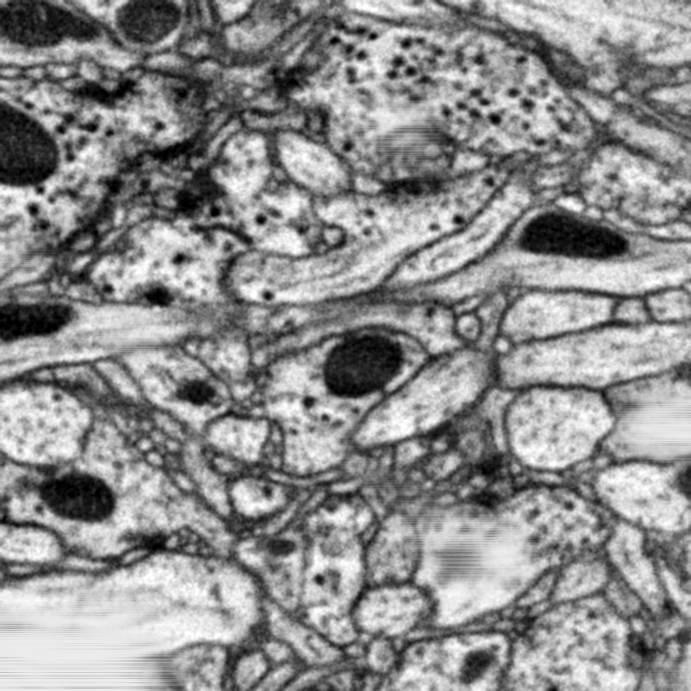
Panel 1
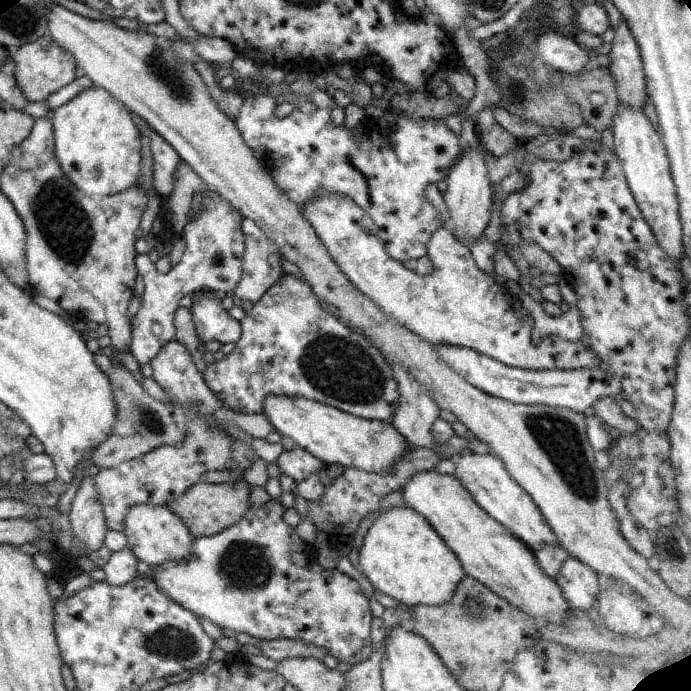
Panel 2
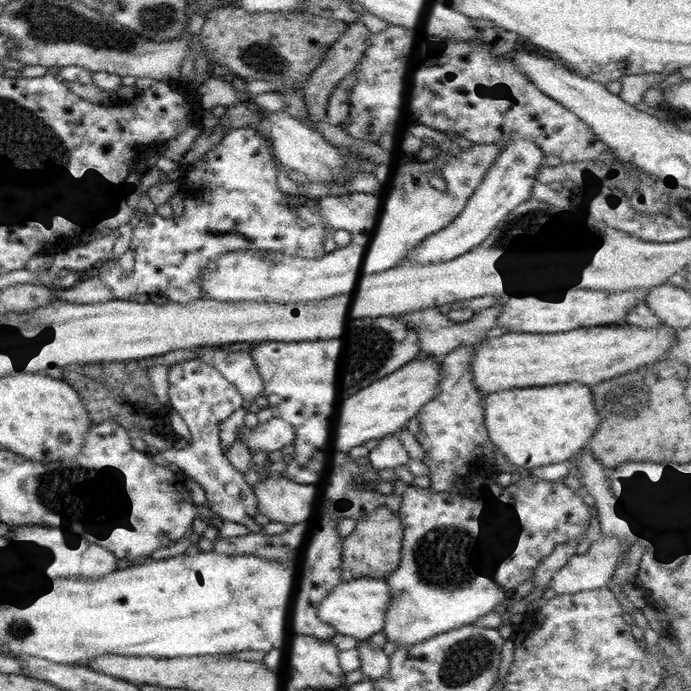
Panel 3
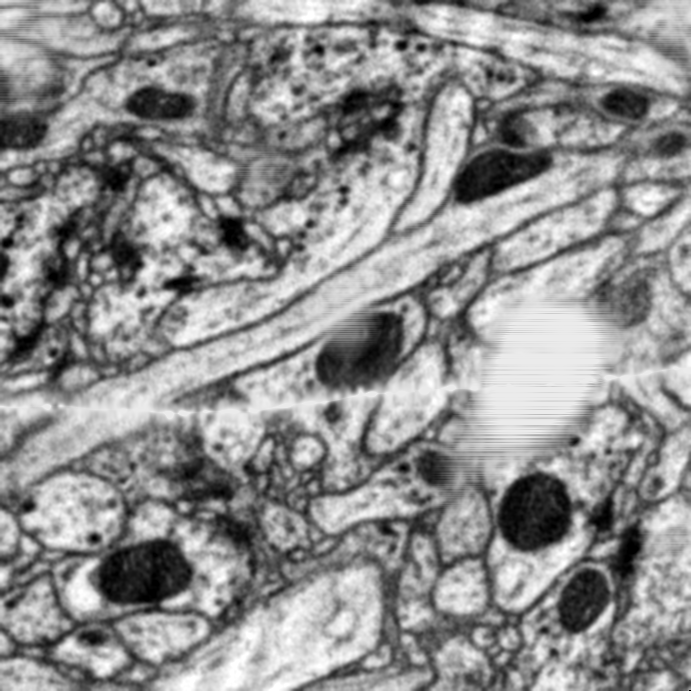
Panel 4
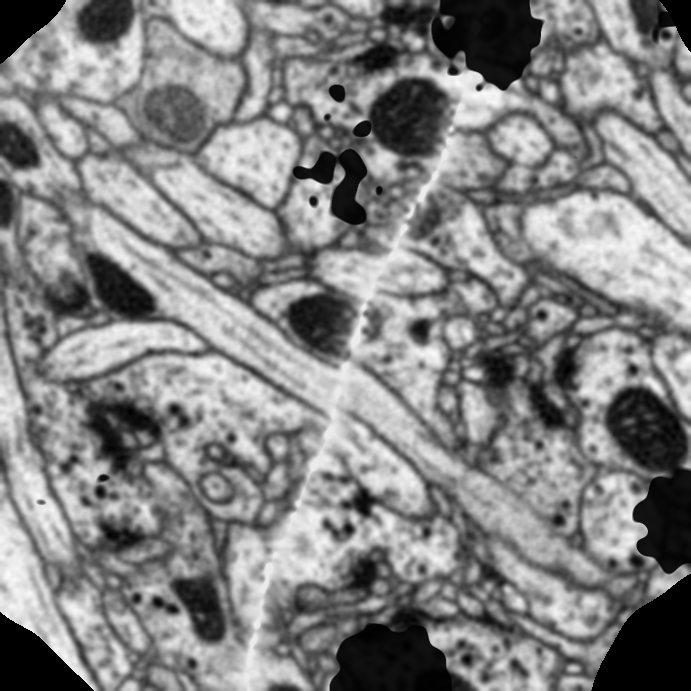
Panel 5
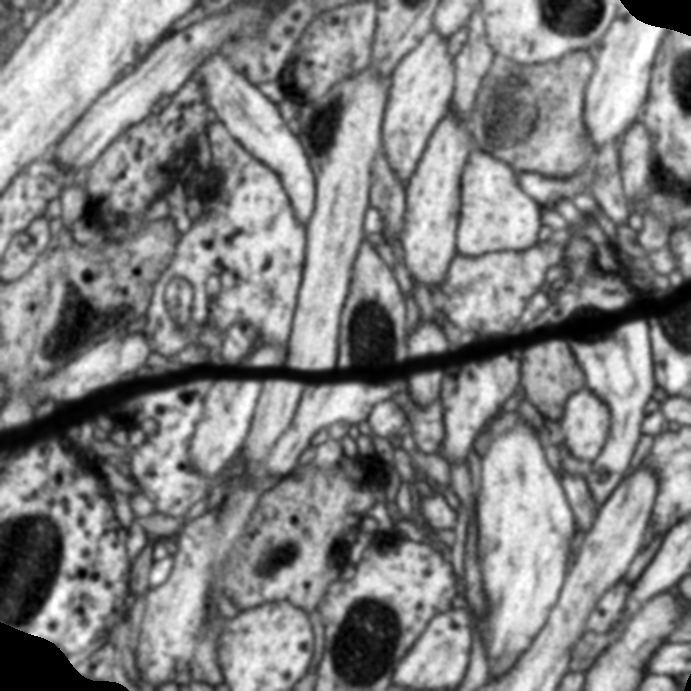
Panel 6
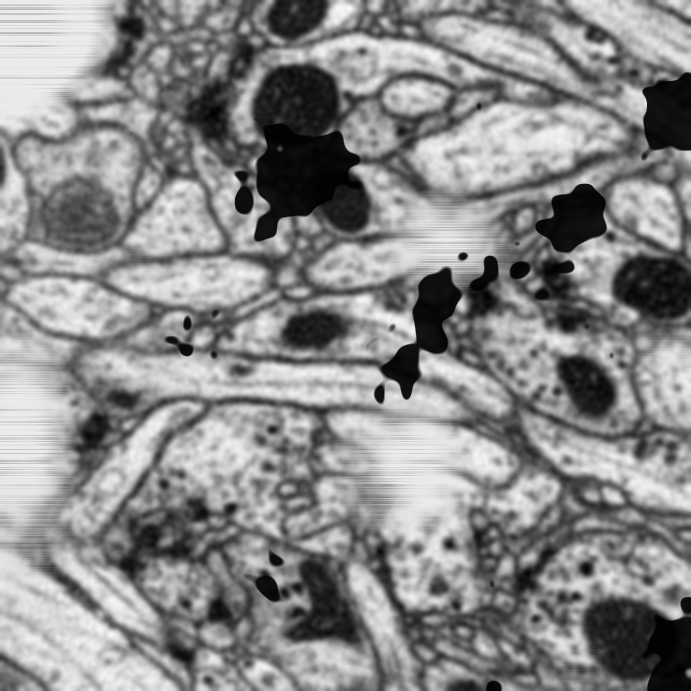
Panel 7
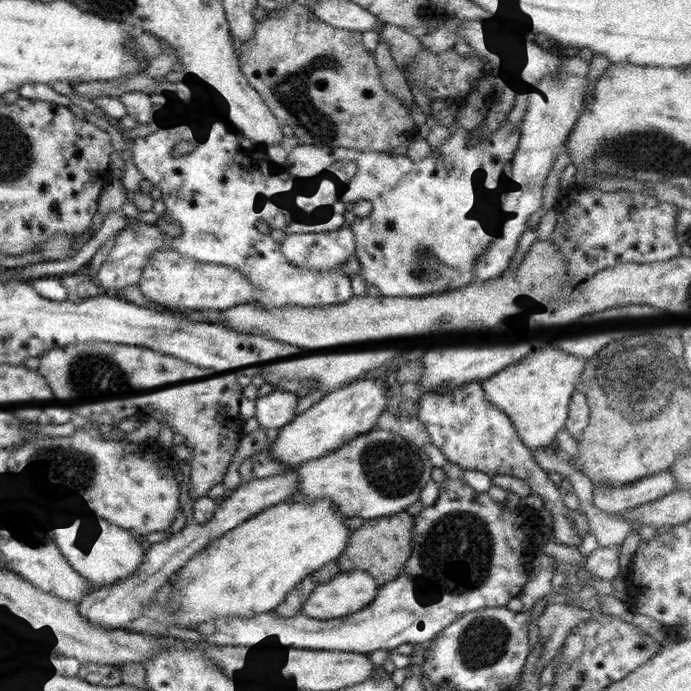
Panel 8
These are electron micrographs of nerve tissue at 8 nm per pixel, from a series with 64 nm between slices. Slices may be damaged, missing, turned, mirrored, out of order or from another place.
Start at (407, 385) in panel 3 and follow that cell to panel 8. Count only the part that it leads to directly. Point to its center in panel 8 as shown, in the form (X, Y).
(339, 418)

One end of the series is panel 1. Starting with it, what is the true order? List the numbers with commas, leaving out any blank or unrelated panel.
1, 2, 3, 4, 5, 6, 7, 8

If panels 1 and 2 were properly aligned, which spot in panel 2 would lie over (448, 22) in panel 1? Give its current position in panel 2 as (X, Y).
(664, 229)

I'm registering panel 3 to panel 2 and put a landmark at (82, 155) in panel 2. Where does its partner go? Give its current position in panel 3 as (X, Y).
(41, 440)

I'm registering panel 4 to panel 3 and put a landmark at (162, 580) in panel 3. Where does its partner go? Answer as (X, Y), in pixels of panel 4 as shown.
(248, 628)

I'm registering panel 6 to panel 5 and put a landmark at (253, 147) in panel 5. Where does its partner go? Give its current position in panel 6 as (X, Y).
(508, 204)

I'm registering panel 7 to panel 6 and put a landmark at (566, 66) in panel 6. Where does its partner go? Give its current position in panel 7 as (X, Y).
(32, 163)

